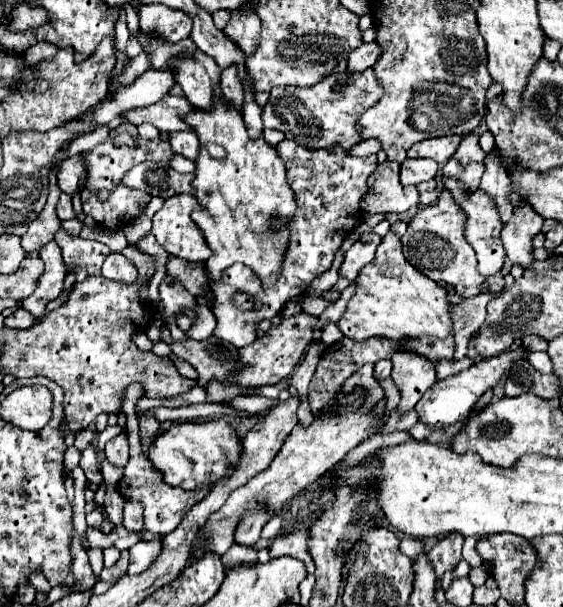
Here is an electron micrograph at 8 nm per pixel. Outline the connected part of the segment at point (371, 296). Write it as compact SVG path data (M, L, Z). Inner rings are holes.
M393 230L381 240L373 262L369 262L357 276L357 292L349 300L343 318L337 322L341 332L353 340L365 340L369 336L385 336L391 340L405 338L447 338L455 336L447 302L447 288L439 286L431 278L417 272L403 256L399 234Z

